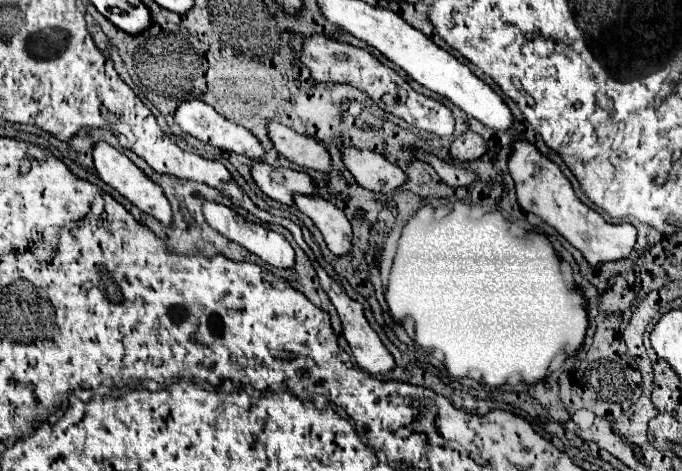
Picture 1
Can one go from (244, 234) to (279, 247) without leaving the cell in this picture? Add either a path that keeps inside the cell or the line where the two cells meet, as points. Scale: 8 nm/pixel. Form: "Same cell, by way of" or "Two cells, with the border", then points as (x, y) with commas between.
Same cell, by way of (262, 243)

